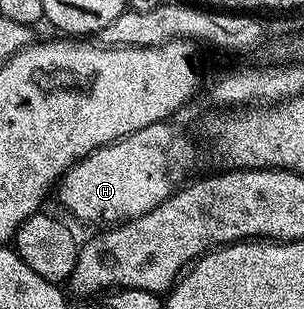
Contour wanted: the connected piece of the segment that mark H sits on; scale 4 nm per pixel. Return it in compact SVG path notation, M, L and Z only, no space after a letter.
M160 122L145 126L145 130L137 130L125 138L114 140L104 148L94 148L83 159L76 160L57 185L57 196L59 192L59 200L67 207L68 214L87 224L114 226L141 214L149 214L149 210L168 200L180 183L178 180L183 176L183 168L189 167L195 160L195 148L190 138L178 132L173 125L171 122Z

